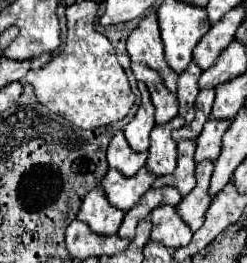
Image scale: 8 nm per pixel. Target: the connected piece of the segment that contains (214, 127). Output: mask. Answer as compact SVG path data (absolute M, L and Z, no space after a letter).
M209 119L203 127L203 133L197 139L197 151L195 151L195 163L199 161L217 161L221 151L221 137L225 129L231 125L231 121L219 121Z

